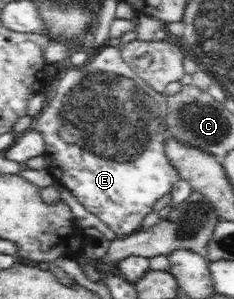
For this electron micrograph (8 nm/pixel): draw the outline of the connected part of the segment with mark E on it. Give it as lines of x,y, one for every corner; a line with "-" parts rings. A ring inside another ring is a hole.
114,47
101,48
90,63
80,67
68,65
58,74
52,90
31,127
42,136
48,173
114,233
123,236
142,230
141,221
152,213
154,203
182,178
166,154
170,138
165,131
166,121
170,121
168,99
142,80

